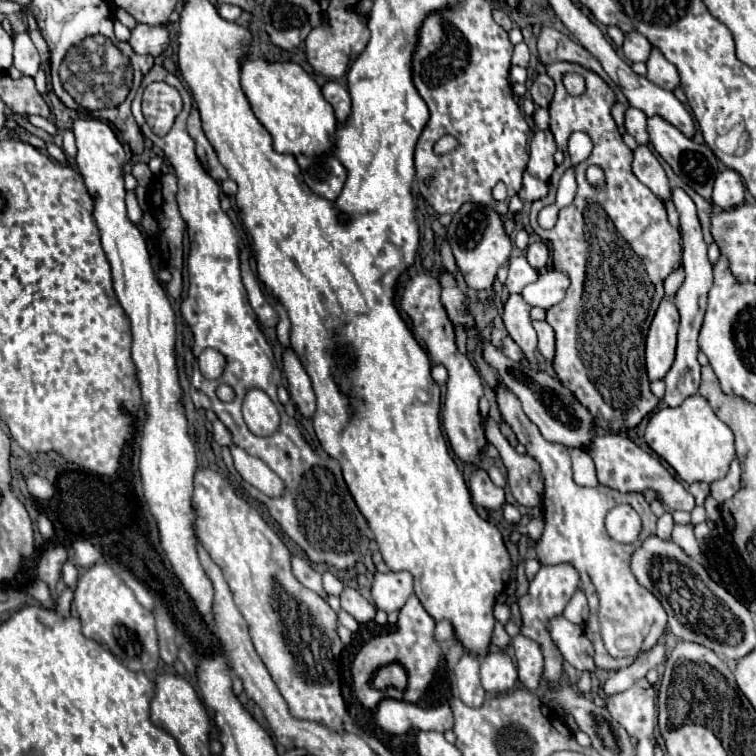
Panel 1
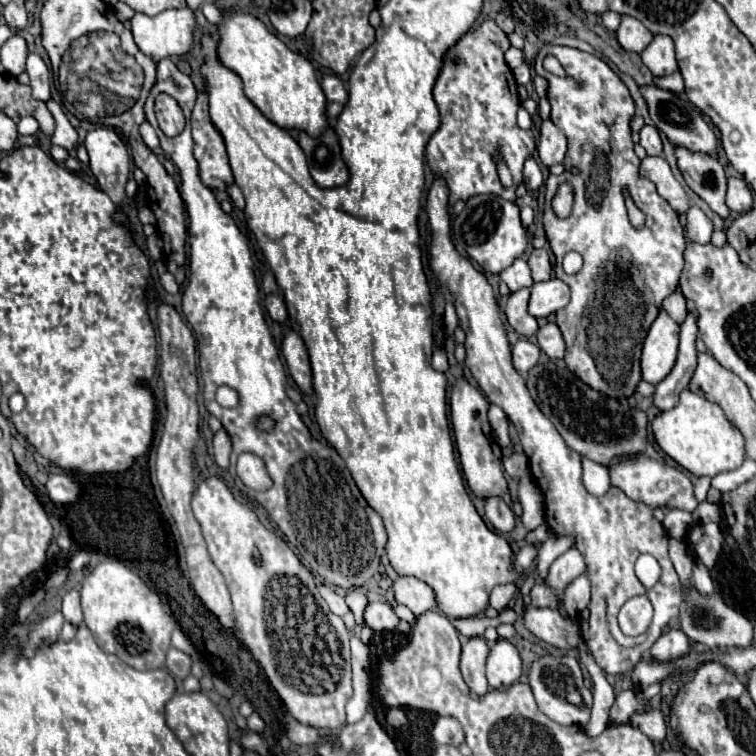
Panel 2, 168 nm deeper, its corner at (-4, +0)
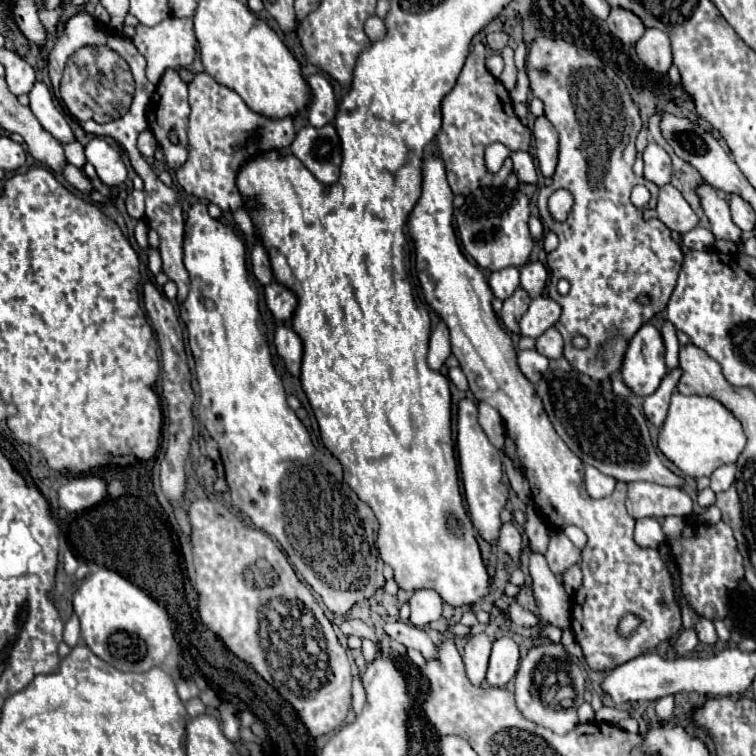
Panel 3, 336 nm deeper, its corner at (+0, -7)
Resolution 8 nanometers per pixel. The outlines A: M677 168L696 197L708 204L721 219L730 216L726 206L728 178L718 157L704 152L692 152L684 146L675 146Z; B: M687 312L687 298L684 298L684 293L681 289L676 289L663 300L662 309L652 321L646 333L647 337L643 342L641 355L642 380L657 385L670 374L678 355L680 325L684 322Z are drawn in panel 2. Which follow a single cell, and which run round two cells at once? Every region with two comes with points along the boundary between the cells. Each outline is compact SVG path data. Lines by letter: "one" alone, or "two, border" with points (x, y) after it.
A: one
B: two, border (661, 309), (664, 309), (680, 324)

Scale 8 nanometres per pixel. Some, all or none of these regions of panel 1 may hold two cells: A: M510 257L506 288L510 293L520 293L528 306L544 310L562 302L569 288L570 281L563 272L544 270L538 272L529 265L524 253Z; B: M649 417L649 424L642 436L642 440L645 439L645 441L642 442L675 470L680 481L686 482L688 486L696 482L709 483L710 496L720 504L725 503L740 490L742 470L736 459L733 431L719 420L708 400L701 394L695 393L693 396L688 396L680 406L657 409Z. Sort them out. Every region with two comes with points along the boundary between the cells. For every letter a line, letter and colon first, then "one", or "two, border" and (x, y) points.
A: two, border (540, 272), (536, 279), (528, 283), (520, 292)
B: two, border (735, 458), (729, 464), (726, 473), (709, 484)

